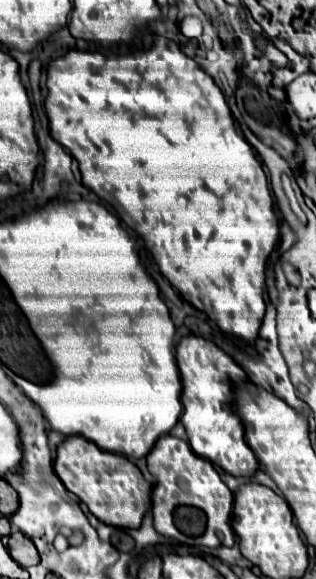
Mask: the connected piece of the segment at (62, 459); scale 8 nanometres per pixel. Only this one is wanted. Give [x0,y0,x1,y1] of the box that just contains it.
[54,436,150,528]

